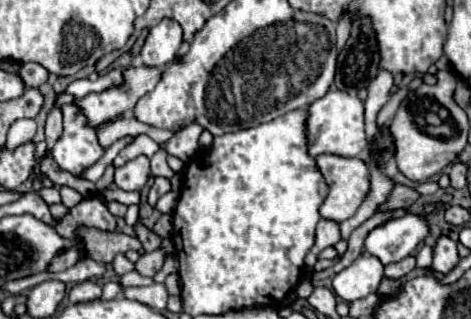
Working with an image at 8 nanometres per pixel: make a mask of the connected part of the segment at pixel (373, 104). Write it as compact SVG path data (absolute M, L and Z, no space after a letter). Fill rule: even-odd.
M381 71L373 81L367 85L367 99L365 99L365 133L368 144L377 137L377 113L391 97L391 87L394 85L394 77L387 71Z

